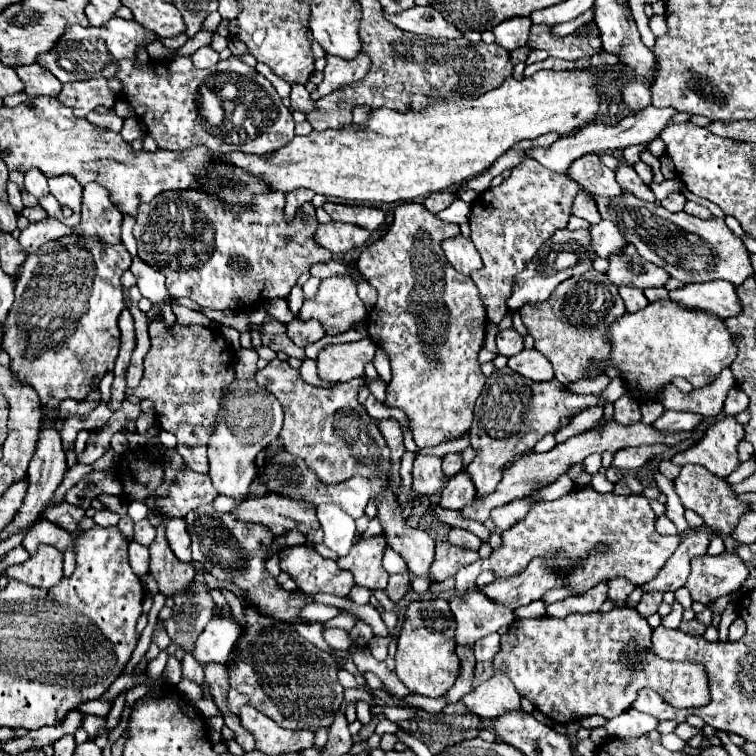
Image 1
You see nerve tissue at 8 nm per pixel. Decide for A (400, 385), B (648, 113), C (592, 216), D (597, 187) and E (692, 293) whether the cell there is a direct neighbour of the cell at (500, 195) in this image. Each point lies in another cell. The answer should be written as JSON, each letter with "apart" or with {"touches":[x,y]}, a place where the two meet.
{"A":{"touches":[479,296]},"B":{"touches":[545,166]},"C":{"touches":[573,200]},"D":{"touches":[577,183]},"E":"apart"}

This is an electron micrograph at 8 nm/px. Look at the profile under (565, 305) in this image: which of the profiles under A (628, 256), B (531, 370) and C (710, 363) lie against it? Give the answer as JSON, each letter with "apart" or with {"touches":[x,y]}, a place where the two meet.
{"A":{"touches":[609,280]},"B":{"touches":[547,359]},"C":{"touches":[607,334]}}

